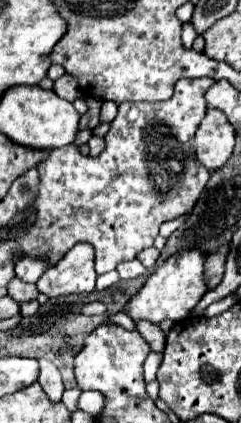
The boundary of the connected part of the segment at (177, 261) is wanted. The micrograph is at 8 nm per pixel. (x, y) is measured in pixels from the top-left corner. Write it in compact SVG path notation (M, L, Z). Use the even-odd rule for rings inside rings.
M199 248L181 250L173 256L169 256L145 282L145 286L127 302L125 312L133 320L149 320L159 324L161 320L173 320L179 322L187 318L187 314L197 306L197 302L205 296L209 290L205 284L205 252Z

